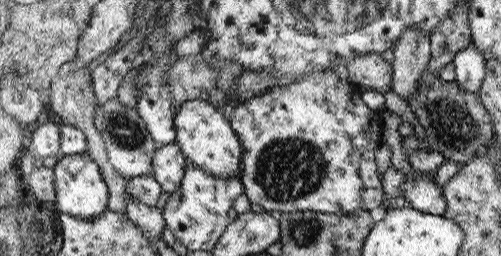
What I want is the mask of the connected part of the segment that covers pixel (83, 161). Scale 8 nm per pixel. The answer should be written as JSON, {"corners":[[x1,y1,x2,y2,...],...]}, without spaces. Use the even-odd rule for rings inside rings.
{"corners":[[89,152,75,155,64,155,55,167,57,176,57,192,59,200,56,203,59,214,67,212,71,216,93,220,103,216,110,208,111,190,107,178,103,174,99,162]]}

